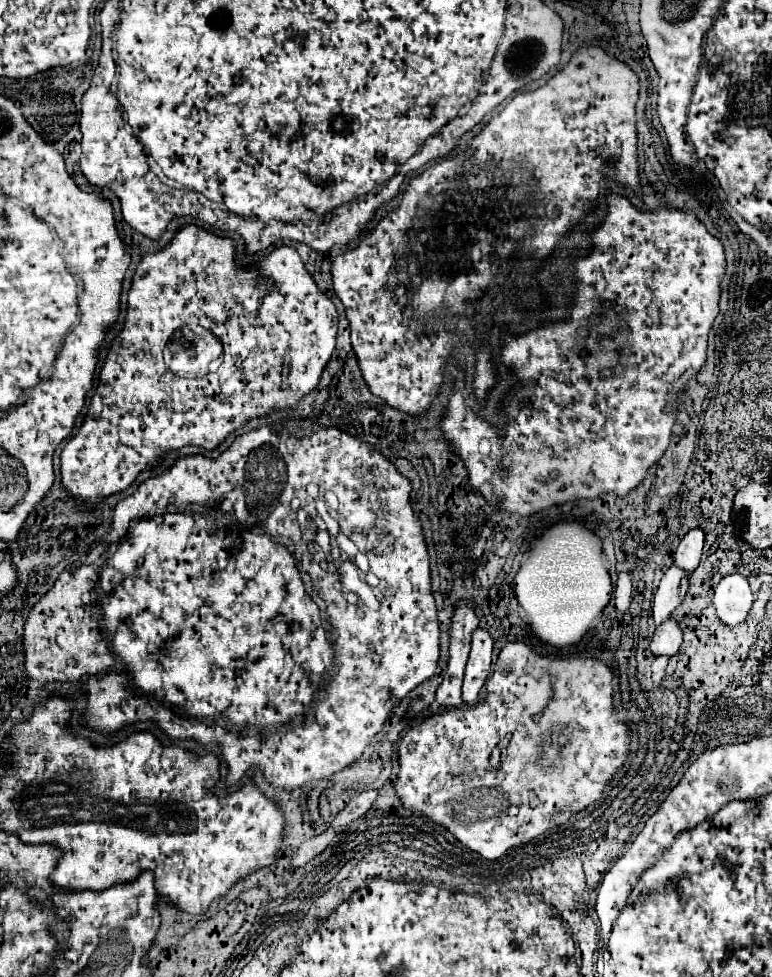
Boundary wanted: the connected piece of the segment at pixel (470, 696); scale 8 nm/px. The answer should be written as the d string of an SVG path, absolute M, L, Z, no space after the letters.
M476 629L472 635L472 651L468 657L462 687L462 699L468 707L478 705L482 687L490 673L490 665L492 665L492 637L484 629Z

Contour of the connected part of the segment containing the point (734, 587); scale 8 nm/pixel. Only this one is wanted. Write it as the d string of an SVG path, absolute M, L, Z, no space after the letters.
M732 573L724 577L714 593L714 607L722 623L730 623L730 627L738 627L746 621L752 607L752 591L740 573Z

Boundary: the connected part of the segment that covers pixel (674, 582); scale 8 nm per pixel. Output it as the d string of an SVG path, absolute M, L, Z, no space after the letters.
M672 565L664 573L664 577L658 585L658 591L654 595L654 603L652 603L654 625L662 625L662 621L670 619L672 611L682 603L686 589L688 589L688 575L682 569L678 569L676 565Z

